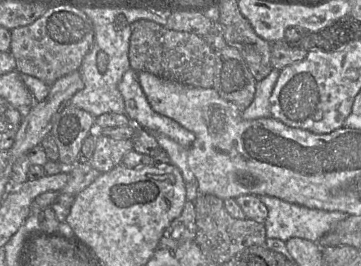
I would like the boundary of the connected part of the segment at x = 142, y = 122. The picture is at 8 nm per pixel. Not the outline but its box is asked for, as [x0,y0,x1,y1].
[118,68,195,148]

